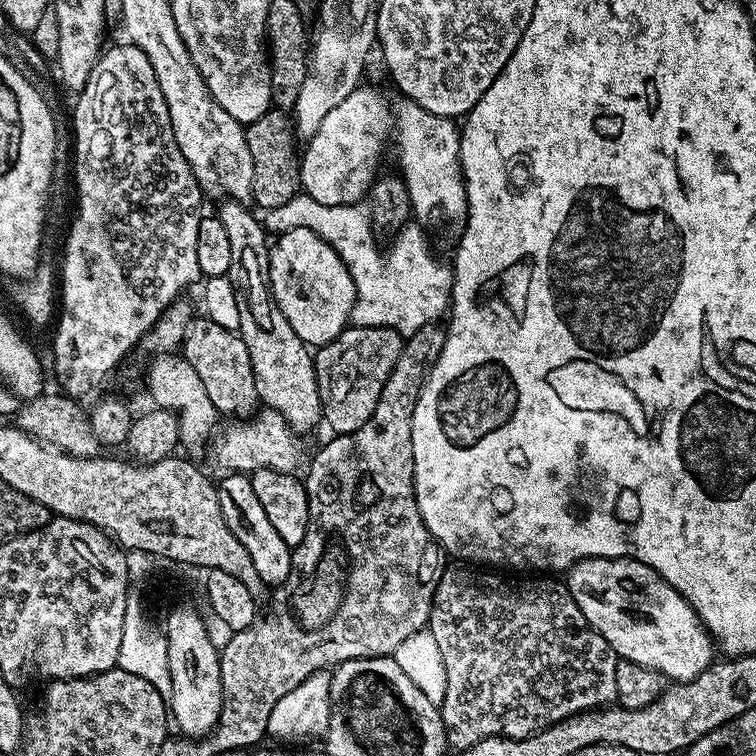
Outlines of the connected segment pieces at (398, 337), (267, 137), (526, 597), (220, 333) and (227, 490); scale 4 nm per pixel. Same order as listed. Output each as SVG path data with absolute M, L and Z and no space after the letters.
M349 326L338 334L329 344L315 349L316 381L320 391L320 411L323 423L329 424L336 434L353 432L374 414L382 386L402 354L405 337L387 326Z
M284 110L264 112L262 118L258 118L253 124L247 125L246 131L248 145L250 146L250 158L254 158L251 203L257 209L284 208L288 203L291 205L297 199L297 197L295 198L296 192L298 196L301 186L298 148L292 145L294 129L289 113Z
M456 562L453 563L453 568L448 568L444 573L440 576L440 581L437 584L434 584L432 588L432 609L430 610L430 614L428 615L428 623L426 625L427 631L432 632L434 634L434 642L438 642L438 650L442 650L442 662L446 666L446 694L444 695L444 700L438 705L440 710L440 718L444 723L444 730L446 733L446 740L449 745L452 744L457 750L463 750L469 748L470 746L474 746L478 742L482 742L483 740L488 740L491 736L503 736L505 740L525 740L527 736L534 736L538 732L543 732L545 728L552 727L553 724L559 724L561 720L565 720L566 718L570 718L571 716L577 716L580 712L590 712L598 708L607 707L612 703L617 701L617 686L615 685L615 671L617 670L617 662L619 660L618 655L614 651L613 647L606 642L606 638L602 638L602 634L598 634L594 629L590 626L590 622L586 622L586 618L582 614L582 610L578 610L578 602L574 602L574 598L570 594L570 590L568 589L567 583L558 581L559 579L551 579L554 580L549 584L549 579L546 578L536 578L540 580L507 580L507 575L497 574L492 570L481 570L476 566L465 566L463 563Z
M207 318L193 319L184 336L182 355L194 366L198 378L202 378L202 386L206 386L206 394L210 394L217 413L228 414L230 418L247 418L257 411L261 398L250 366L250 350L246 350L239 331L226 330L226 326L218 326L218 322Z
M244 474L225 475L224 481L219 481L216 493L218 502L222 506L222 514L238 542L246 546L246 554L254 562L254 570L264 579L265 584L275 586L283 585L291 577L293 549L289 548L282 538L278 538L278 530L270 526L270 518L266 518L266 510L262 510L262 502L258 502L258 494L254 494L251 479Z

